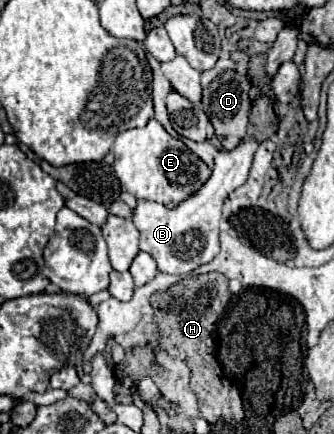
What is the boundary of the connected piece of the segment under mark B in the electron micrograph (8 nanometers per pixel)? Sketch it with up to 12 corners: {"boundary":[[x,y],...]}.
{"boundary":[[257,140],[217,154],[177,208],[139,200],[139,248],[185,276],[219,252],[221,208],[249,174]]}

